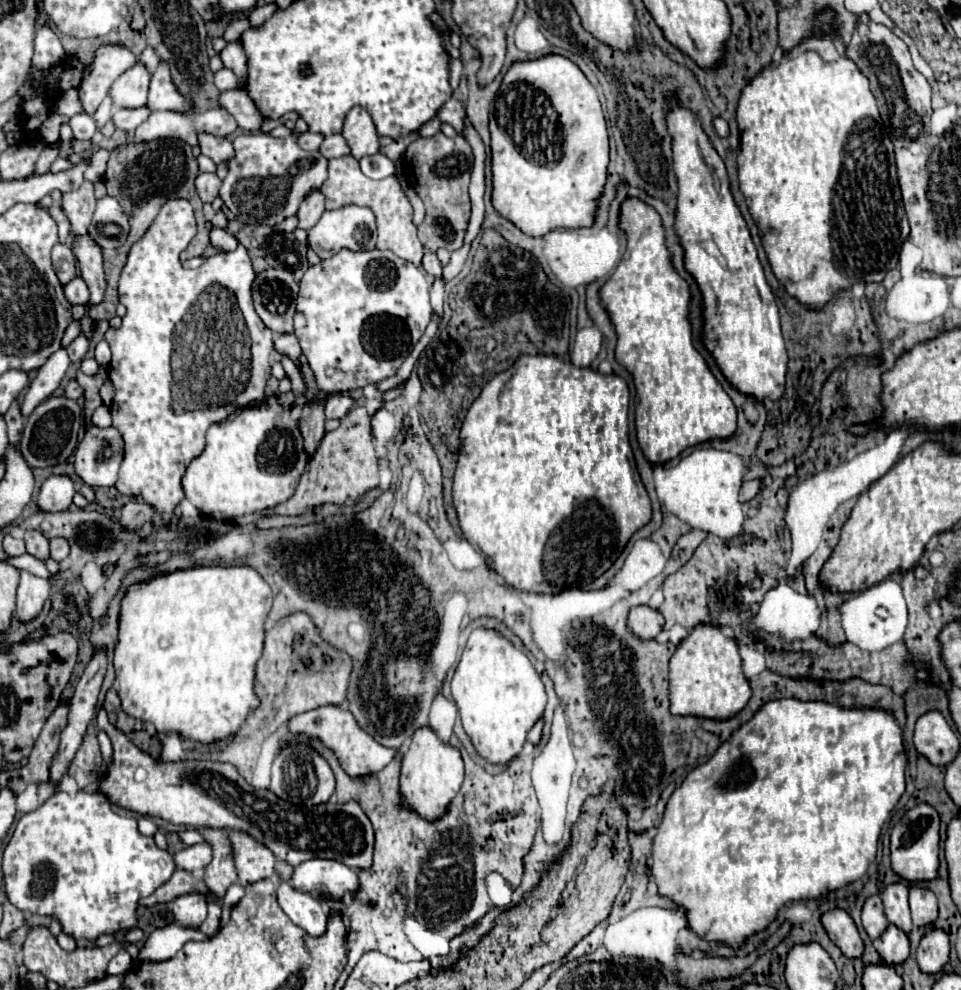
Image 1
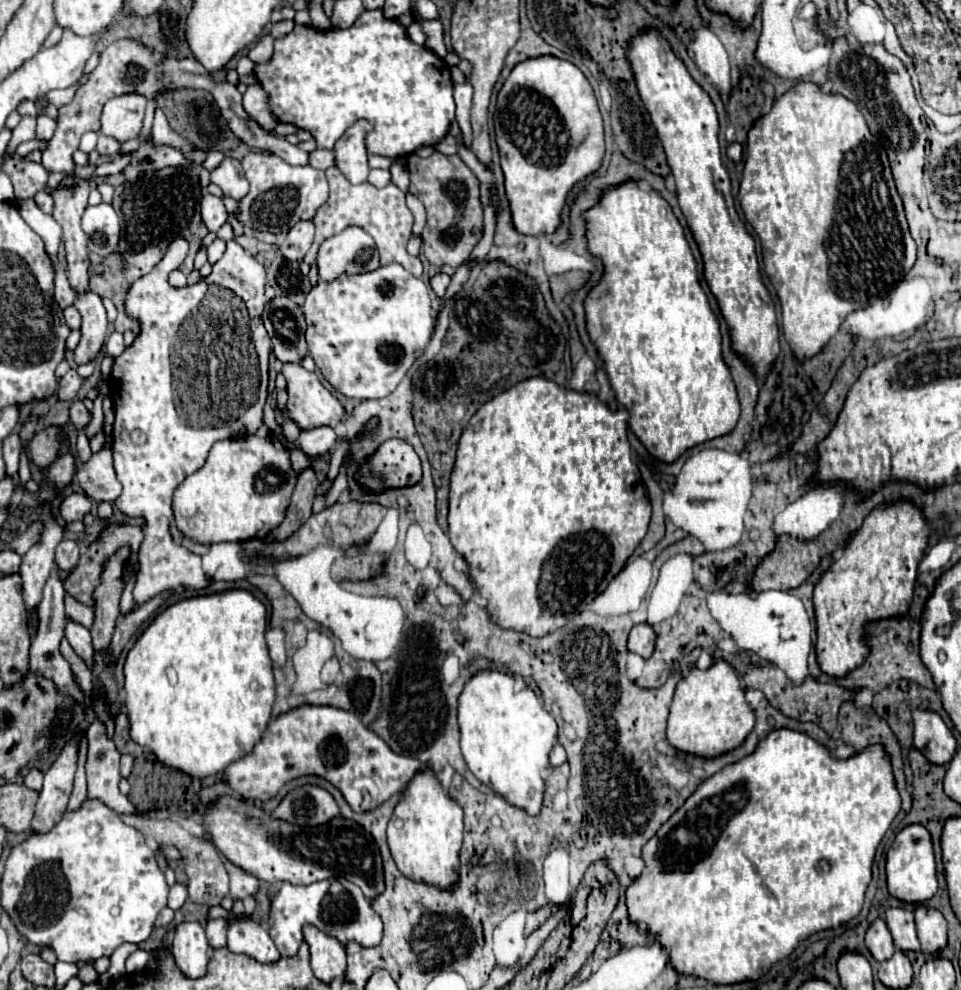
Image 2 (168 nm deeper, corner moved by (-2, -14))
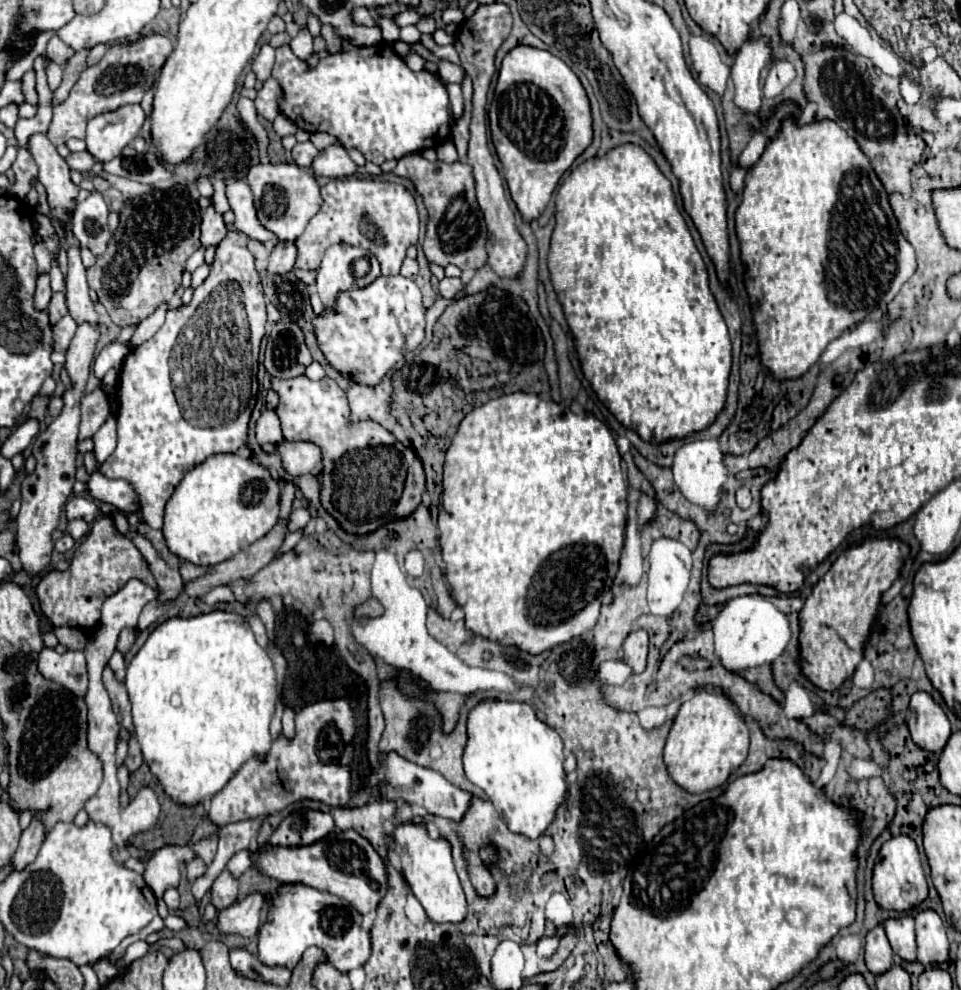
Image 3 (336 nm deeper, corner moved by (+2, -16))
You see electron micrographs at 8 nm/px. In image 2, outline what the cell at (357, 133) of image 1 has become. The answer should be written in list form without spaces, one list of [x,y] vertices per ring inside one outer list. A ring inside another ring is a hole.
[[[356,120],[346,134],[336,142],[336,166],[352,184],[362,184],[368,180],[368,150],[366,150],[366,136],[372,126],[366,120]]]

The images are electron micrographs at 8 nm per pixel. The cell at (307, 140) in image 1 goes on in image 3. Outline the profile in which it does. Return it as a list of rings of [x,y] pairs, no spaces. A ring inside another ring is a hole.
[[[152,34],[136,40],[132,46],[122,46],[122,44],[112,44],[112,50],[106,52],[106,56],[94,64],[88,66],[74,88],[70,90],[68,102],[62,102],[54,108],[52,124],[48,128],[48,140],[54,146],[64,144],[68,138],[84,138],[86,134],[86,122],[98,114],[112,112],[120,106],[126,104],[138,104],[144,96],[146,90],[150,90],[156,84],[156,78],[160,74],[162,64],[172,52],[172,44],[166,36]]]

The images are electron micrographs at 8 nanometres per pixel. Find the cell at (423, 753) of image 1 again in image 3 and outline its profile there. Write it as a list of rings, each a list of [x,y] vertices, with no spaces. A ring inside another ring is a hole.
[[[400,824],[392,836],[394,836],[394,852],[400,856],[404,878],[410,884],[410,890],[414,892],[418,902],[424,906],[430,922],[436,924],[464,922],[468,908],[466,908],[466,898],[460,880],[454,870],[448,840],[444,838],[432,840],[428,836],[428,830],[418,824]]]

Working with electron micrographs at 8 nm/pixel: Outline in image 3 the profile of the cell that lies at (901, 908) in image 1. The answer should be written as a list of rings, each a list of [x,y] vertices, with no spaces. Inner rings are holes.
[[[888,918],[884,922],[884,930],[888,934],[890,946],[894,954],[898,954],[906,962],[916,960],[916,936],[914,936],[914,918]]]

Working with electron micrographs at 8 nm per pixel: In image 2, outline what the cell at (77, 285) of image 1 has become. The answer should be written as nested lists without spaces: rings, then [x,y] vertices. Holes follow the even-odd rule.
[[[68,306],[68,308],[64,310],[64,318],[66,318],[66,324],[68,324],[70,328],[80,328],[82,316],[80,316],[80,312],[76,310],[76,306]]]

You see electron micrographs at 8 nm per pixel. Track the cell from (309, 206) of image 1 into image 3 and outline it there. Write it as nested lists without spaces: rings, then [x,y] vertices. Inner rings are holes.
[[[280,242],[276,244],[276,248],[272,250],[270,258],[268,258],[268,272],[270,274],[286,274],[294,268],[296,262],[296,248],[292,242]]]

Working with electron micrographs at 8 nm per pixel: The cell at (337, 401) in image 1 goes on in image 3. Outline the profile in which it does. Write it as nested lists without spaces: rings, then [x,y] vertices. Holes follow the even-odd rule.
[[[280,442],[276,446],[280,458],[282,458],[282,466],[290,476],[304,476],[304,474],[312,474],[318,476],[320,474],[320,452],[316,444],[310,442]]]

